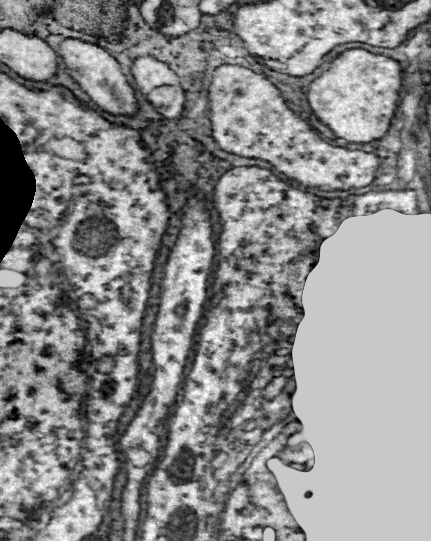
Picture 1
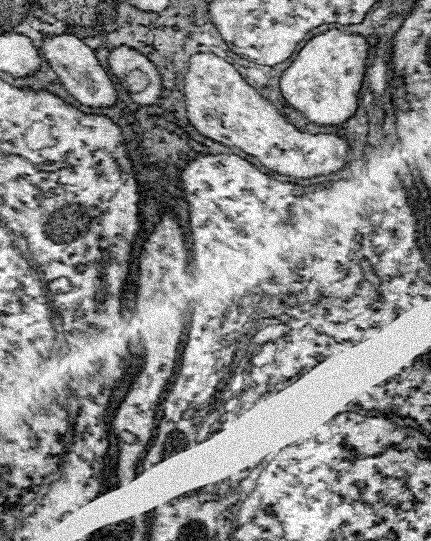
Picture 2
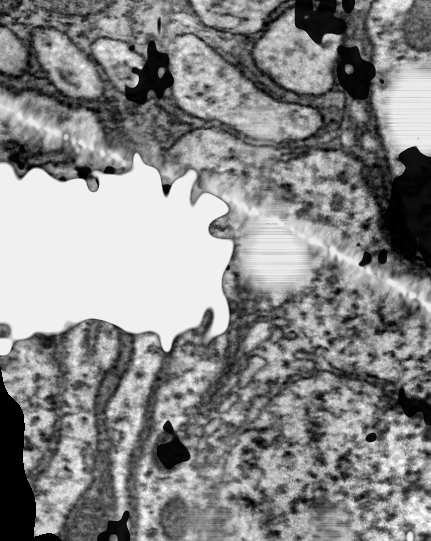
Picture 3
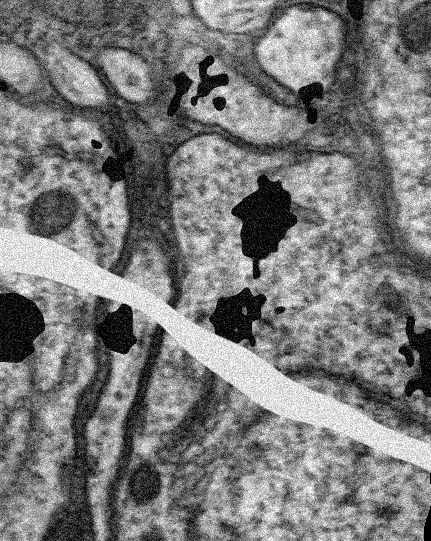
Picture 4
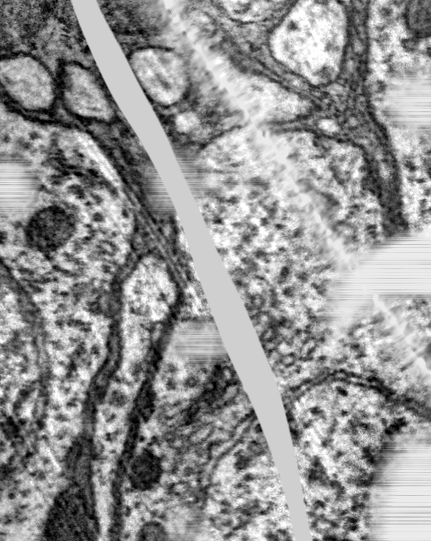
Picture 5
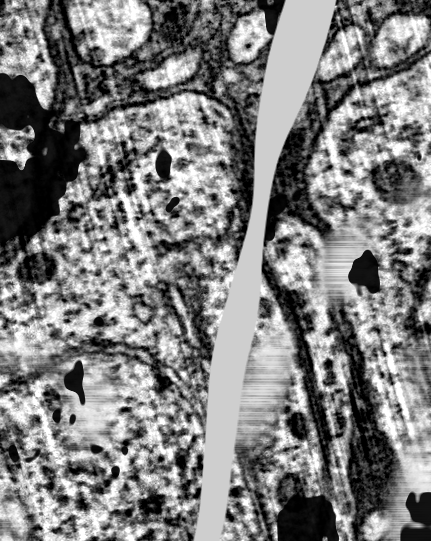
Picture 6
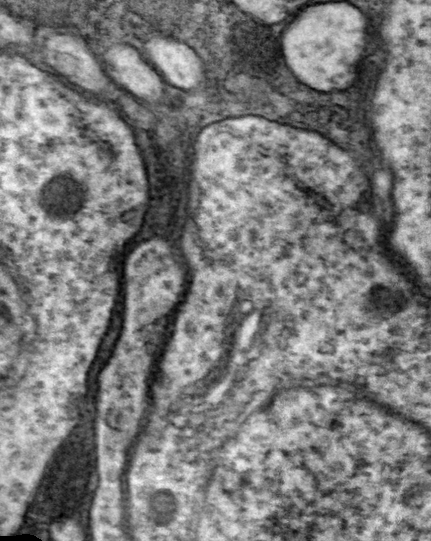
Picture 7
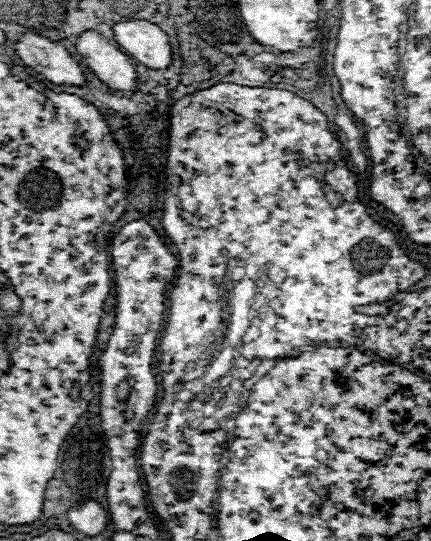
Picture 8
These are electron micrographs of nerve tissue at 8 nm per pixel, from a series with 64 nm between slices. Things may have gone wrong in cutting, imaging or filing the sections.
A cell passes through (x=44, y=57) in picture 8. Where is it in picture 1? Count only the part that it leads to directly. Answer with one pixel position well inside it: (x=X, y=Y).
(x=32, y=58)

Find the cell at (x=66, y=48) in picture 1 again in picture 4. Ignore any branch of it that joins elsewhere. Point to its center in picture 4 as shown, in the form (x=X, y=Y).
(x=78, y=83)

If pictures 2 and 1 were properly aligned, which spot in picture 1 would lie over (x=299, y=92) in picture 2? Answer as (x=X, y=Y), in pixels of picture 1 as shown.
(x=323, y=104)

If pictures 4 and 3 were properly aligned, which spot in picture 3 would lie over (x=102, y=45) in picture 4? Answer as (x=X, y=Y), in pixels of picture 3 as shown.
(x=101, y=37)

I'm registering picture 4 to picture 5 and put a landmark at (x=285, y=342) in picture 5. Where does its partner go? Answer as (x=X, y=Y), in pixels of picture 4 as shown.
(x=260, y=339)

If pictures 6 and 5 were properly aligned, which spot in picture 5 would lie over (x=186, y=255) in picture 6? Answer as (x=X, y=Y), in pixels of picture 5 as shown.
(x=256, y=291)

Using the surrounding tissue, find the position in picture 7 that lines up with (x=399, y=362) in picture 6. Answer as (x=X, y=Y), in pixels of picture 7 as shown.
(x=48, y=375)

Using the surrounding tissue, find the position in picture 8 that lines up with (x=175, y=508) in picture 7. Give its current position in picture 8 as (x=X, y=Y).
(x=192, y=482)

